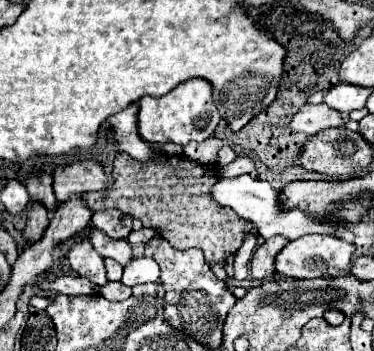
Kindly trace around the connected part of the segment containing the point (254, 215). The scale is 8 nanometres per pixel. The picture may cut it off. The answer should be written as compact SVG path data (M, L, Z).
M242 174L236 178L218 178L214 188L212 188L212 198L216 202L220 202L220 206L232 208L240 218L250 222L262 240L270 240L274 236L284 236L288 240L296 240L296 238L306 236L306 234L334 234L336 224L332 224L332 222L308 218L300 210L288 210L288 212L280 210L278 208L278 200L280 200L278 196L280 194L268 182L258 180L250 174Z

